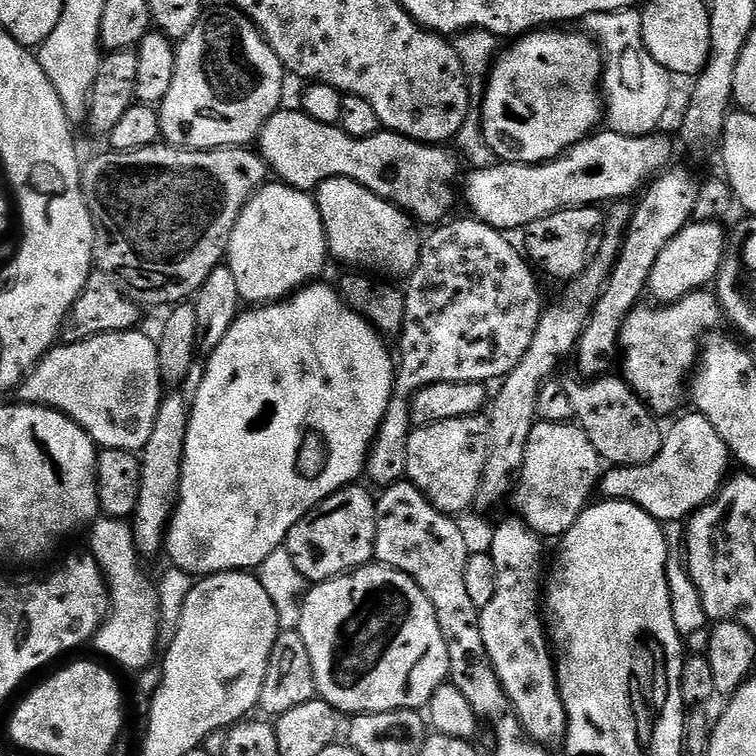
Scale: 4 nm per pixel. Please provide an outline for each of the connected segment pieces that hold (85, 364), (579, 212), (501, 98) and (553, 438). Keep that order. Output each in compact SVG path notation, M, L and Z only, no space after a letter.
M140 331L111 332L77 344L53 347L20 381L19 399L66 414L101 449L143 452L154 430L154 418L158 418L162 381L157 341Z
M596 206L563 208L546 218L538 218L538 222L530 222L527 228L523 229L523 251L533 269L541 273L544 271L546 275L553 276L556 280L571 282L577 276L581 276L584 269L587 268L594 252L594 241L605 219L605 213Z
M537 30L527 33L519 38L513 39L512 44L503 49L497 55L492 71L488 74L488 79L484 86L482 103L484 105L478 108L480 114L480 125L484 131L484 141L496 155L497 161L506 164L545 164L547 160L555 160L557 156L573 148L575 144L580 144L587 140L601 127L602 121L606 116L606 105L604 102L604 93L602 91L602 81L604 79L604 54L600 51L600 45L592 39L591 36L583 31L564 32L568 30Z
M541 420L532 428L514 488L519 519L525 520L541 538L565 536L588 507L601 479L600 455L579 424Z

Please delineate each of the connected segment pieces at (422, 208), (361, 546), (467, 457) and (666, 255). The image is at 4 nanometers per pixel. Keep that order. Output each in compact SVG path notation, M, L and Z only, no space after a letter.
M302 110L295 111L275 112L264 123L258 137L260 157L277 181L299 192L311 193L322 182L345 176L389 200L421 225L436 226L453 215L452 203L458 200L458 194L452 190L452 183L456 175L457 180L461 175L462 161L451 147L419 144L387 130L378 131L370 138L350 138L337 125L314 122Z
M349 486L327 496L314 510L310 510L292 527L286 541L286 547L293 559L294 566L301 571L309 582L333 580L354 568L362 568L376 555L376 502L377 497L371 496L361 486Z
M487 415L443 420L425 428L416 428L409 434L406 446L407 479L438 511L457 514L475 505L478 482L482 482L487 457Z
M712 221L693 222L688 224L658 254L658 262L654 262L654 270L650 270L650 278L646 289L649 297L653 296L657 305L673 304L692 292L707 289L720 273L724 264L724 250L728 247L726 228L723 223Z

